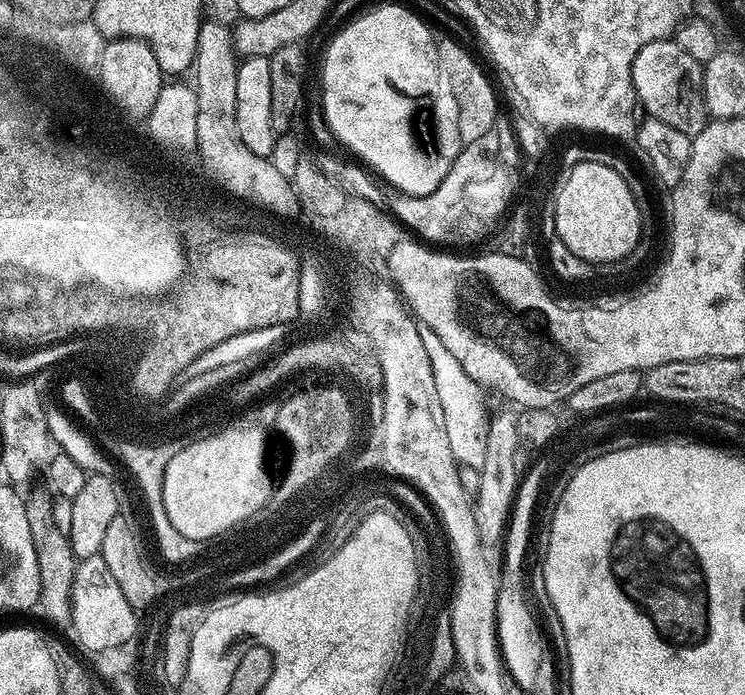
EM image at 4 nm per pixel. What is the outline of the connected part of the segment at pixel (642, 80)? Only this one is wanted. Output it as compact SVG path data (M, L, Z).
M675 39L655 40L642 46L631 64L637 103L651 119L666 122L682 134L694 137L708 123L703 93L703 65L687 54Z

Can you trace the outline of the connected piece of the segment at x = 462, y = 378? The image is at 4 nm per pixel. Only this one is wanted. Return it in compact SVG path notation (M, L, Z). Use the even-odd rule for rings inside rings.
M420 326L418 338L426 348L426 358L430 358L430 370L433 371L434 384L438 386L439 401L442 402L443 417L446 418L446 434L450 441L450 451L457 465L465 464L478 470L486 462L488 449L488 413L486 414L480 398L481 387L462 370L462 362L442 346L442 338L434 330Z

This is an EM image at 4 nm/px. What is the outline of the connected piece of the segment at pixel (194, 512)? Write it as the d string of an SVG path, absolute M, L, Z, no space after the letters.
M228 428L213 436L201 435L170 458L164 471L162 498L170 522L186 538L218 532L230 518L247 518L256 505L269 500L270 484L264 473L264 448L256 436Z

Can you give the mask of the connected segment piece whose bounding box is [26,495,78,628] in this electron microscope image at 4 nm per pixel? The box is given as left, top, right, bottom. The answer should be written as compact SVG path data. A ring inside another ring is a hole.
M47 495L44 496L36 496L26 502L26 518L30 527L30 538L33 539L34 552L38 561L40 594L38 606L56 625L66 628L72 622L72 588L78 561L73 554L72 544L68 540L67 533L55 525L51 499Z

